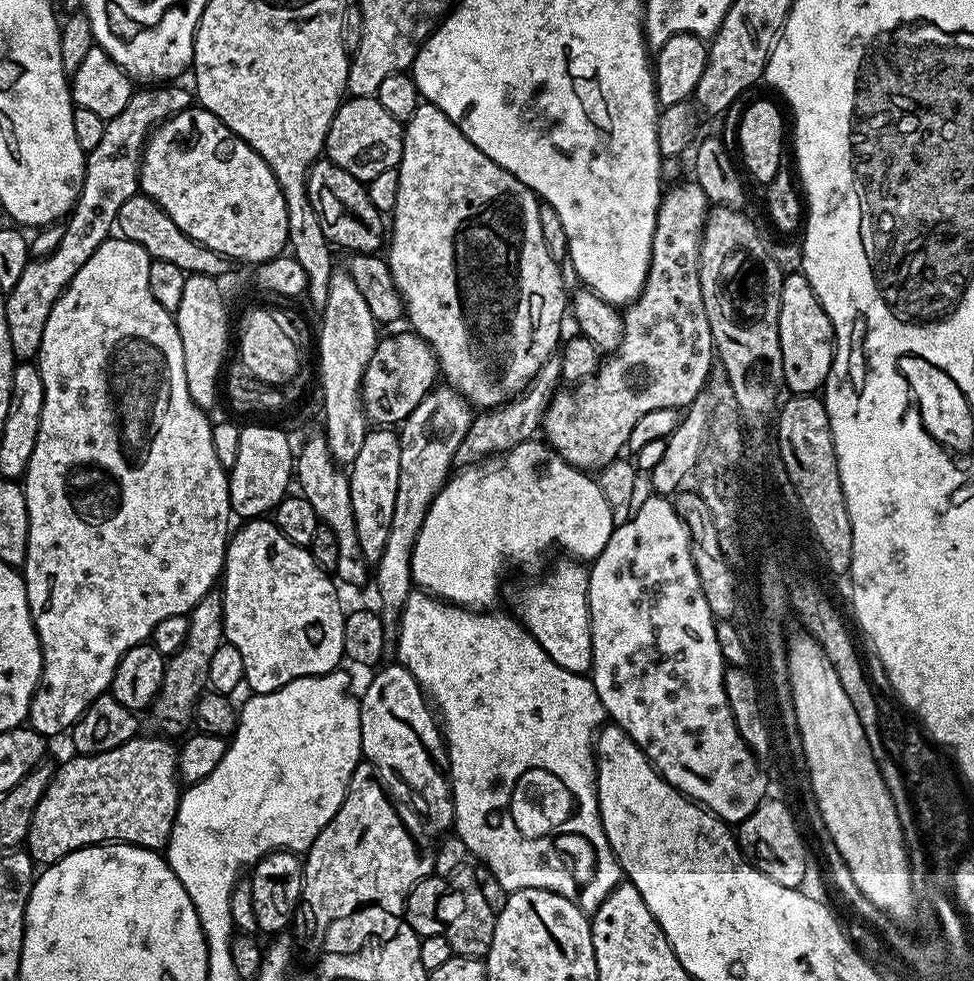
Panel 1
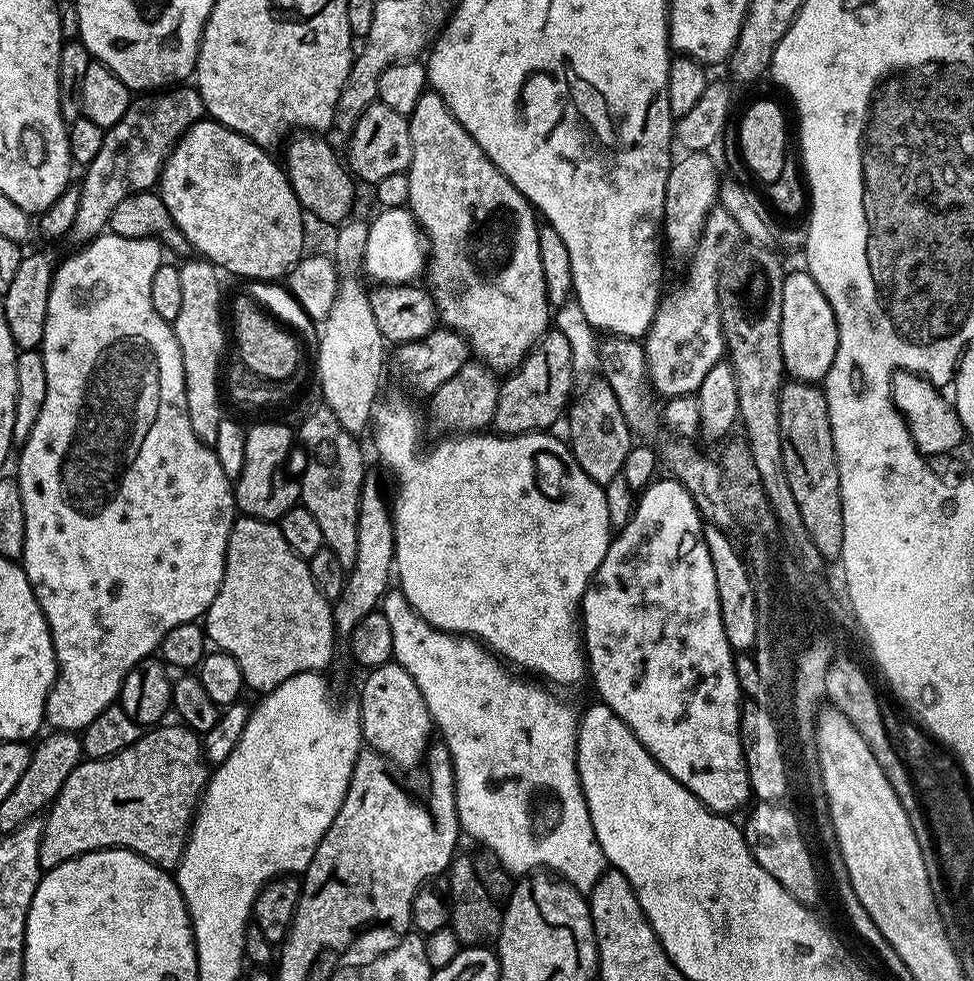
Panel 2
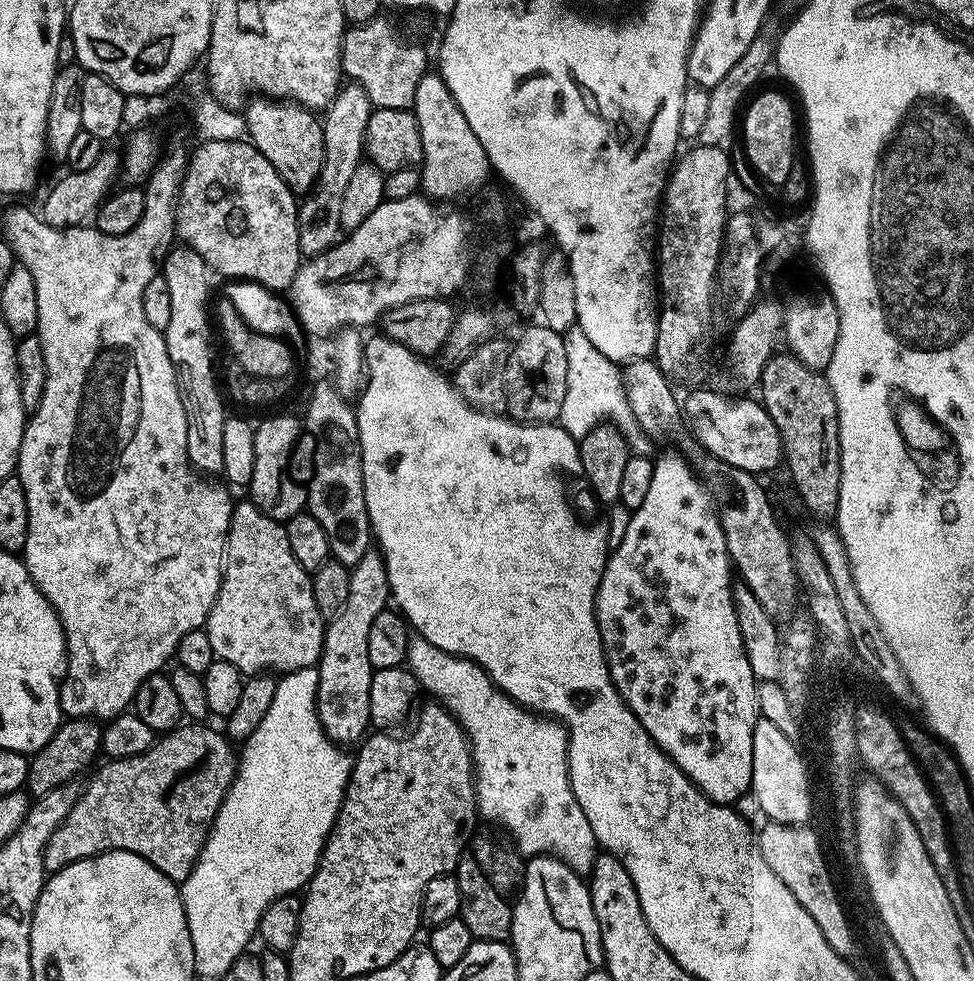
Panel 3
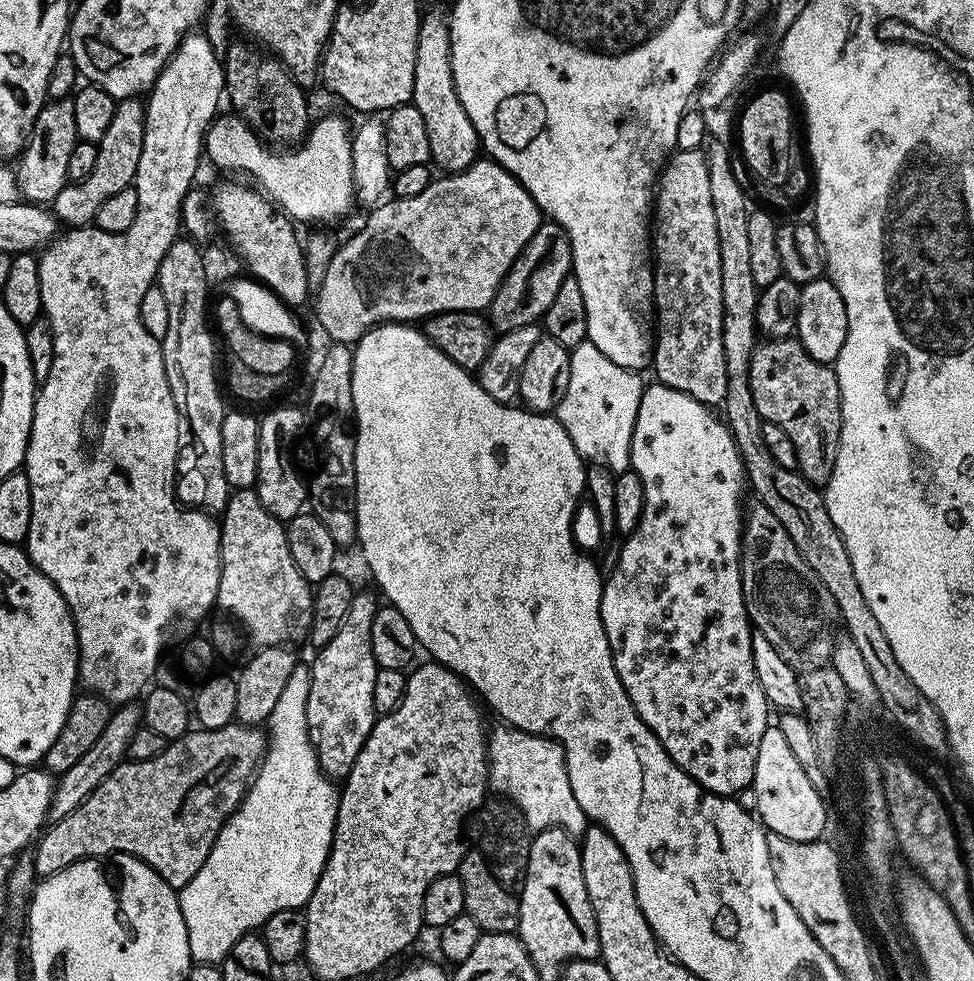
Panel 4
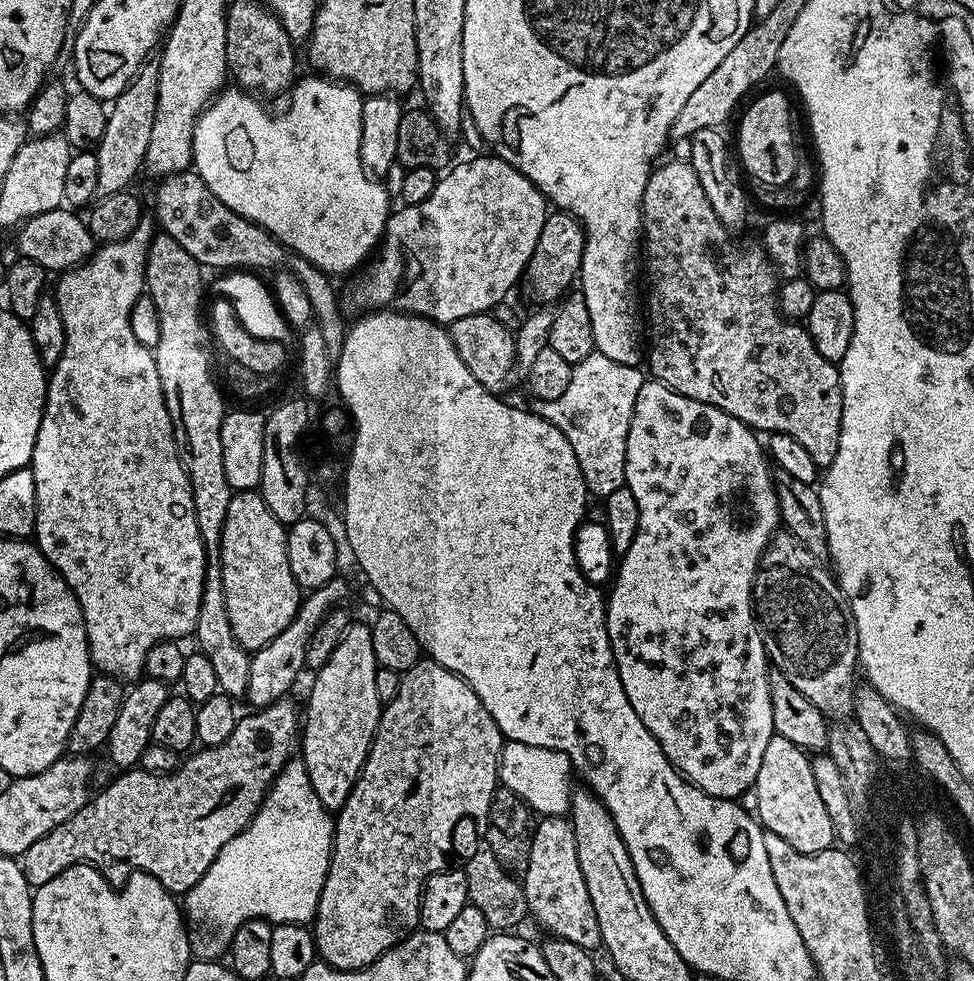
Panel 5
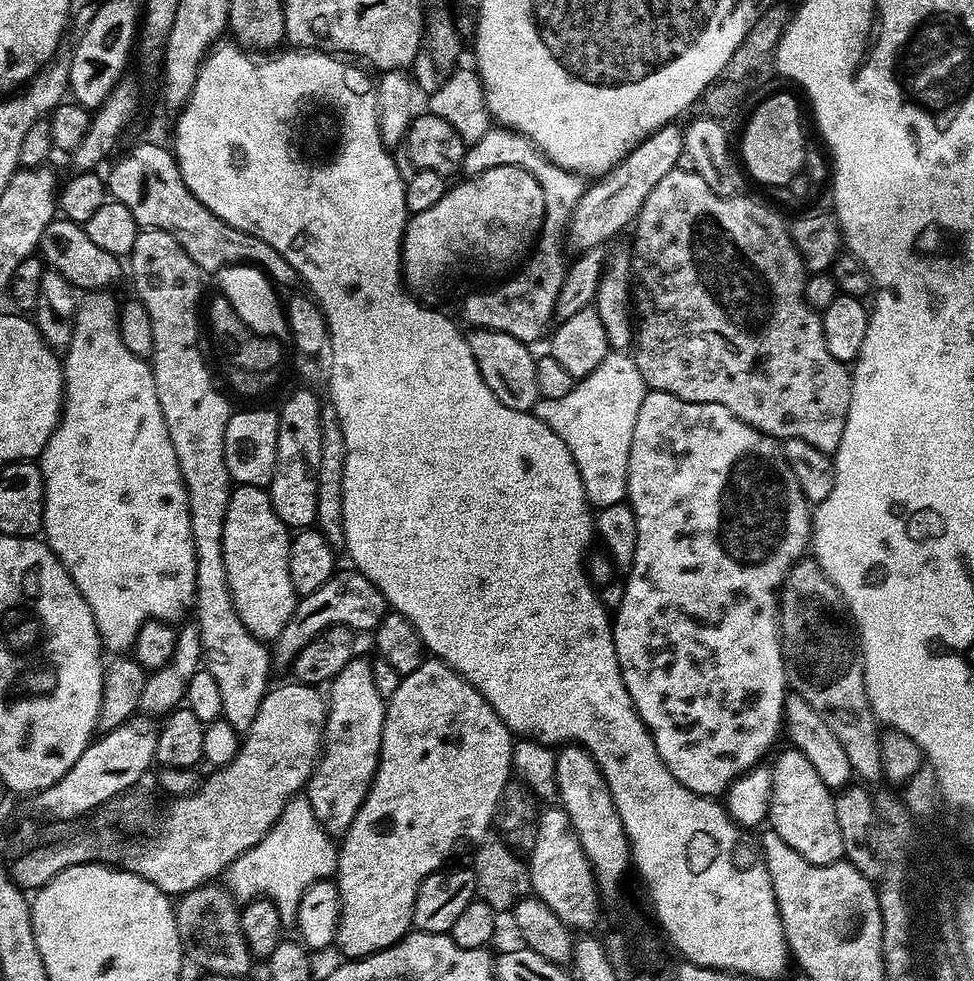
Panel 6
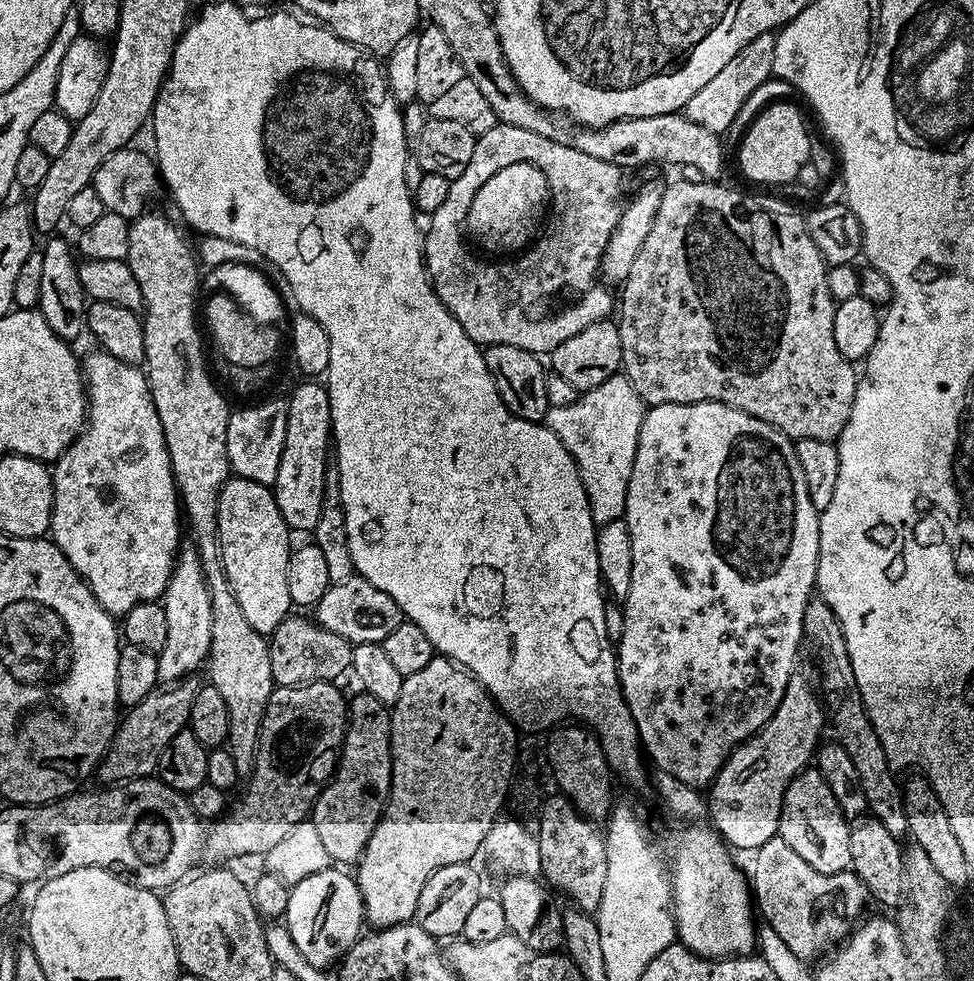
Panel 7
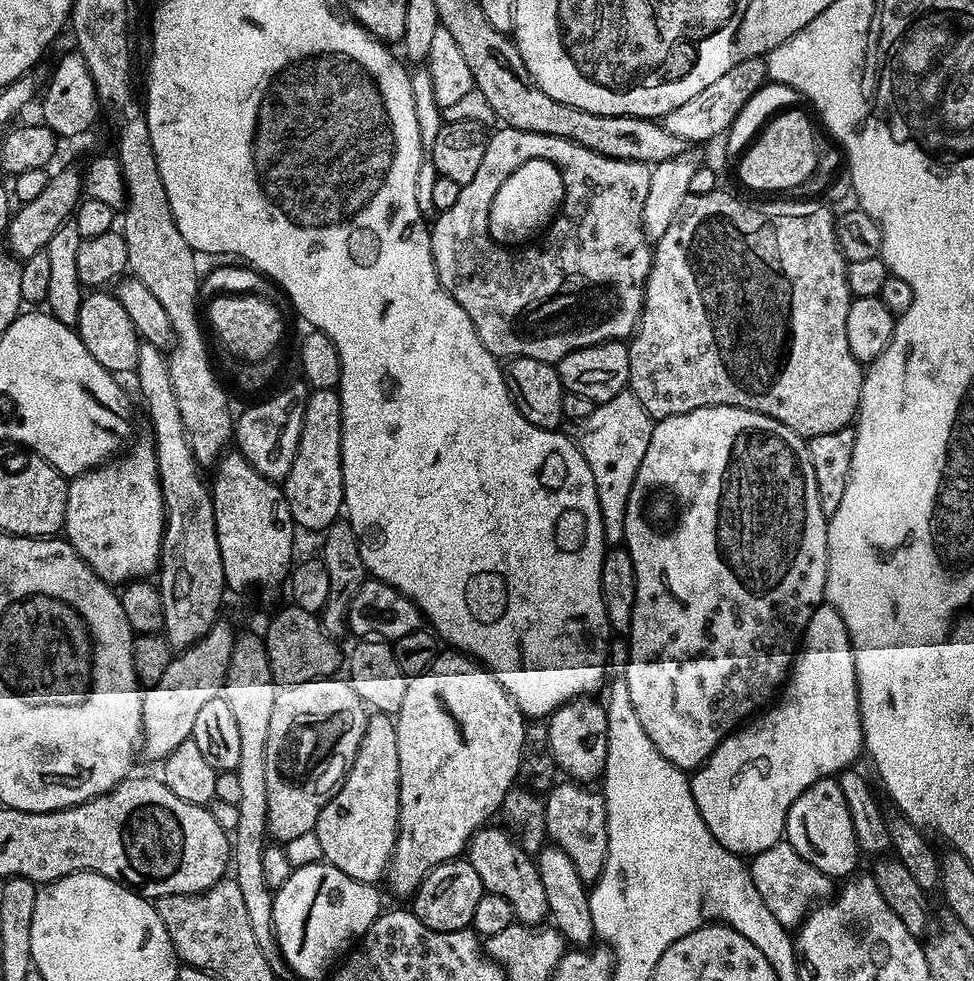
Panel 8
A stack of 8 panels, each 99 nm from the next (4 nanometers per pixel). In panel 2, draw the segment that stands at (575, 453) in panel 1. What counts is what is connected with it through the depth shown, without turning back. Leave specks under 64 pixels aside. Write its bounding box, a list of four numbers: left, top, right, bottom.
[644,207,741,398]

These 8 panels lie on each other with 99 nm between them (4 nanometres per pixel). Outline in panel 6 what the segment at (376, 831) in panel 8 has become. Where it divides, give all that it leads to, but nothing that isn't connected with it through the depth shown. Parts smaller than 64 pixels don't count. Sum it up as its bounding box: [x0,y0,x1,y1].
[306,659,386,838]

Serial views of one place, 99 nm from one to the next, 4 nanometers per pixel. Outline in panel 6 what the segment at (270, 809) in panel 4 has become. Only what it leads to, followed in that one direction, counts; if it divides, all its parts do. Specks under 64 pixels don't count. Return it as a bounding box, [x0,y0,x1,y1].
[226,794,337,926]

